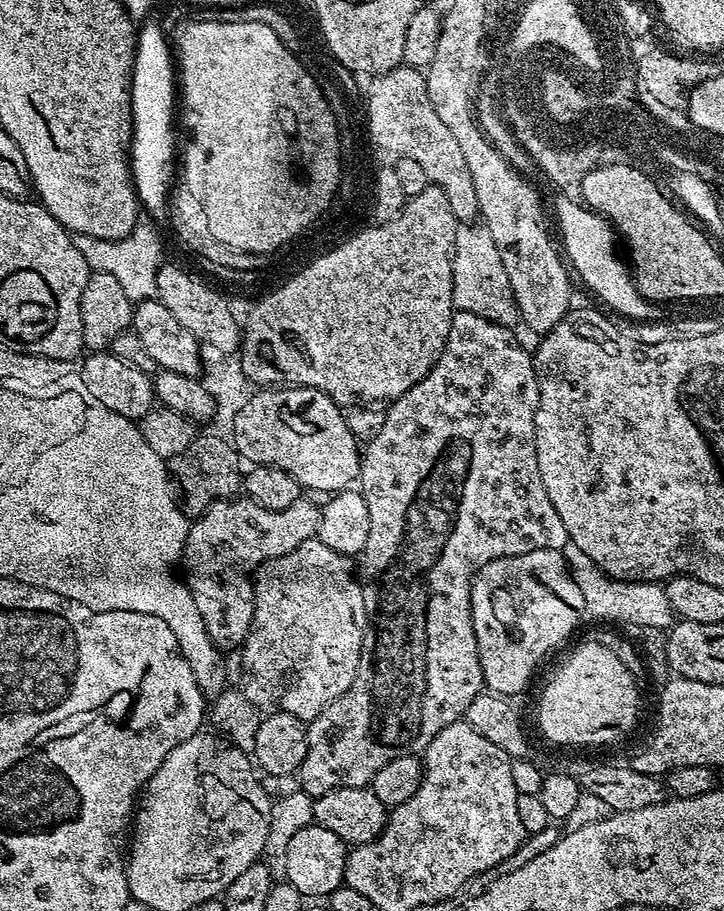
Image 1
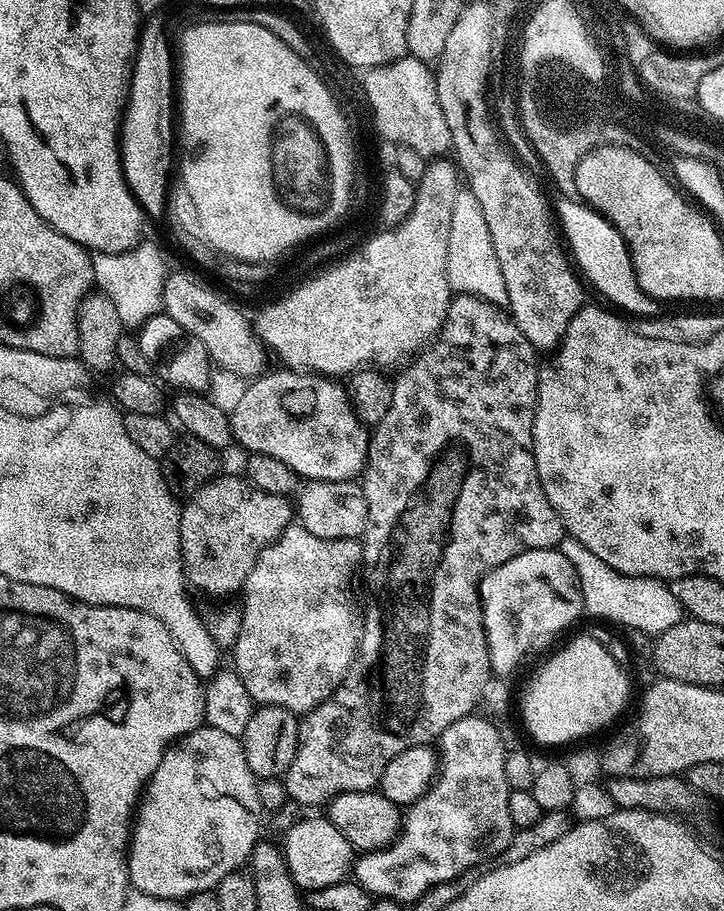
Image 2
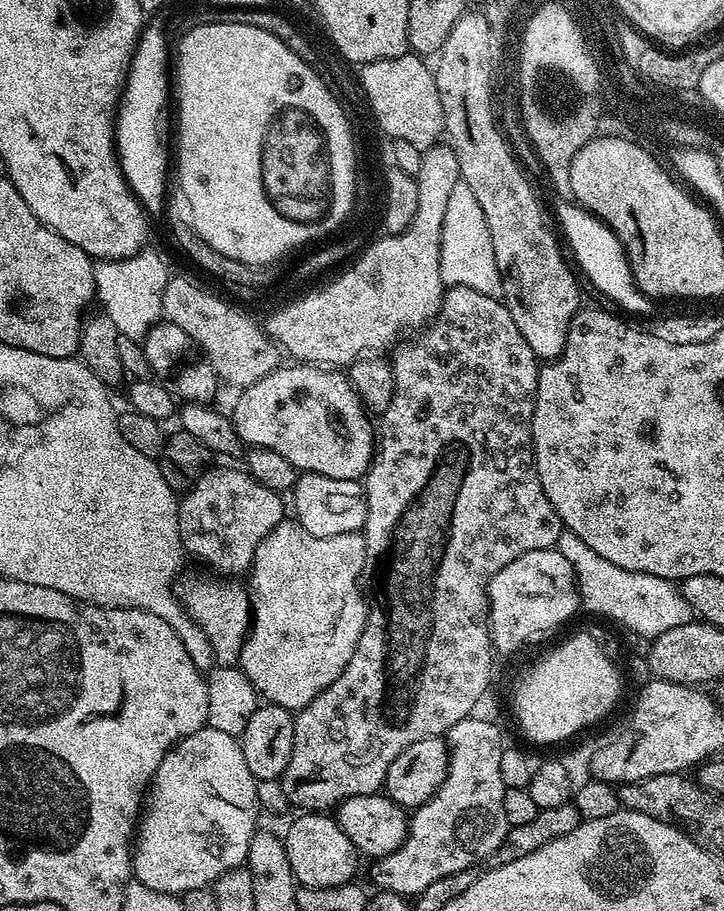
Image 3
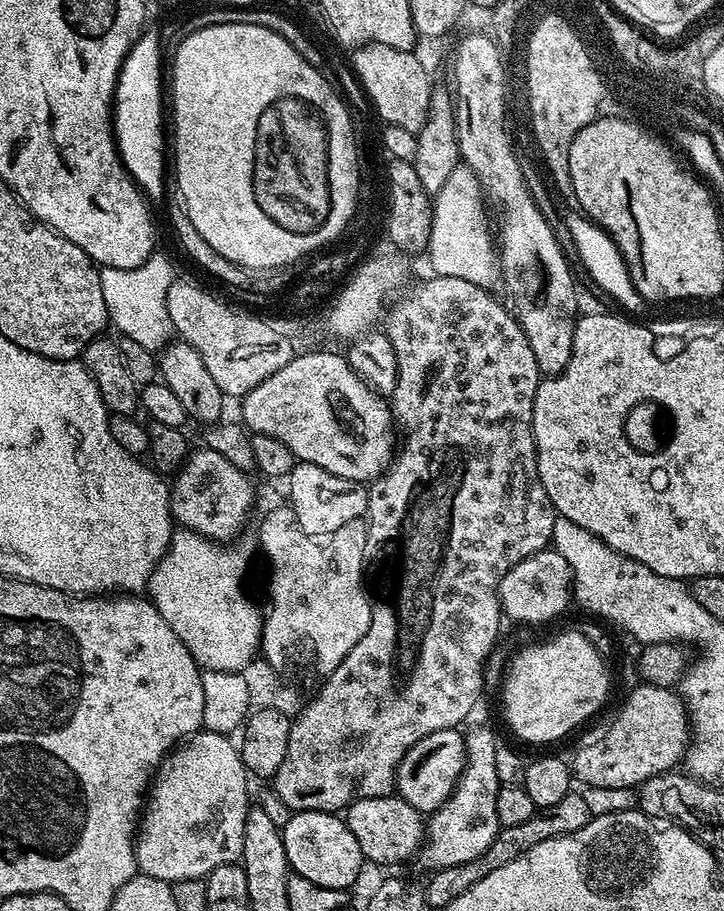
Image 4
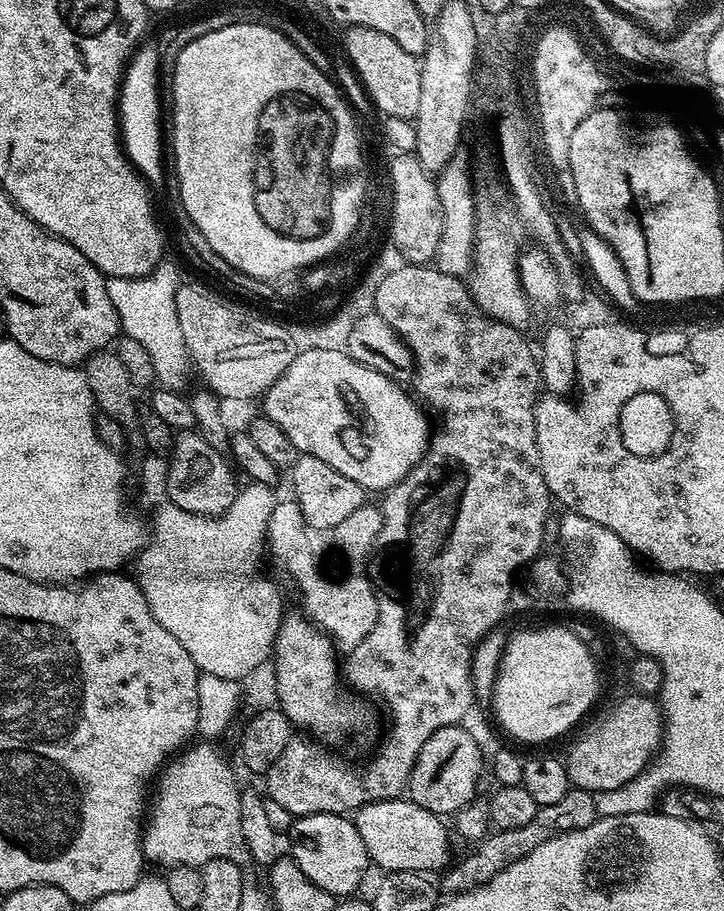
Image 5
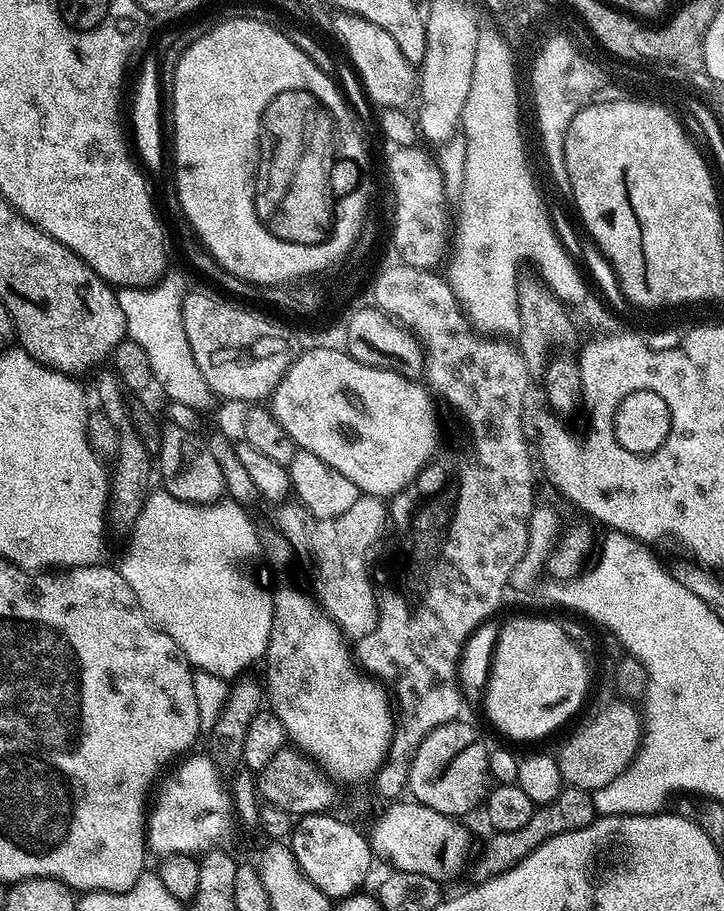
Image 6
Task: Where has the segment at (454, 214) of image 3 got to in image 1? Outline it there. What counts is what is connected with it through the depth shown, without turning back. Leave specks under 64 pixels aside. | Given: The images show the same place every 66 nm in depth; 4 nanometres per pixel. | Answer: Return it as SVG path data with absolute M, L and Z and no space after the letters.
M476 226L459 227L455 236L451 268L453 307L478 314L507 328L513 327L512 324L519 323L519 312L498 248L483 227L472 227Z

